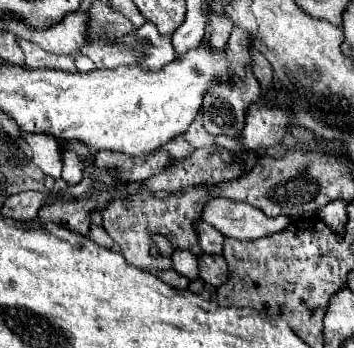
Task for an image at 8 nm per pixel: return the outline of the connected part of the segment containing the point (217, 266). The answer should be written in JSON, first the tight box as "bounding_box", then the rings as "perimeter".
{"bounding_box":[198,254,228,286],"perimeter":[[[200,254],[198,256],[198,276],[210,286],[220,286],[228,278],[228,268],[226,260],[222,256],[210,256],[210,254]]]}

